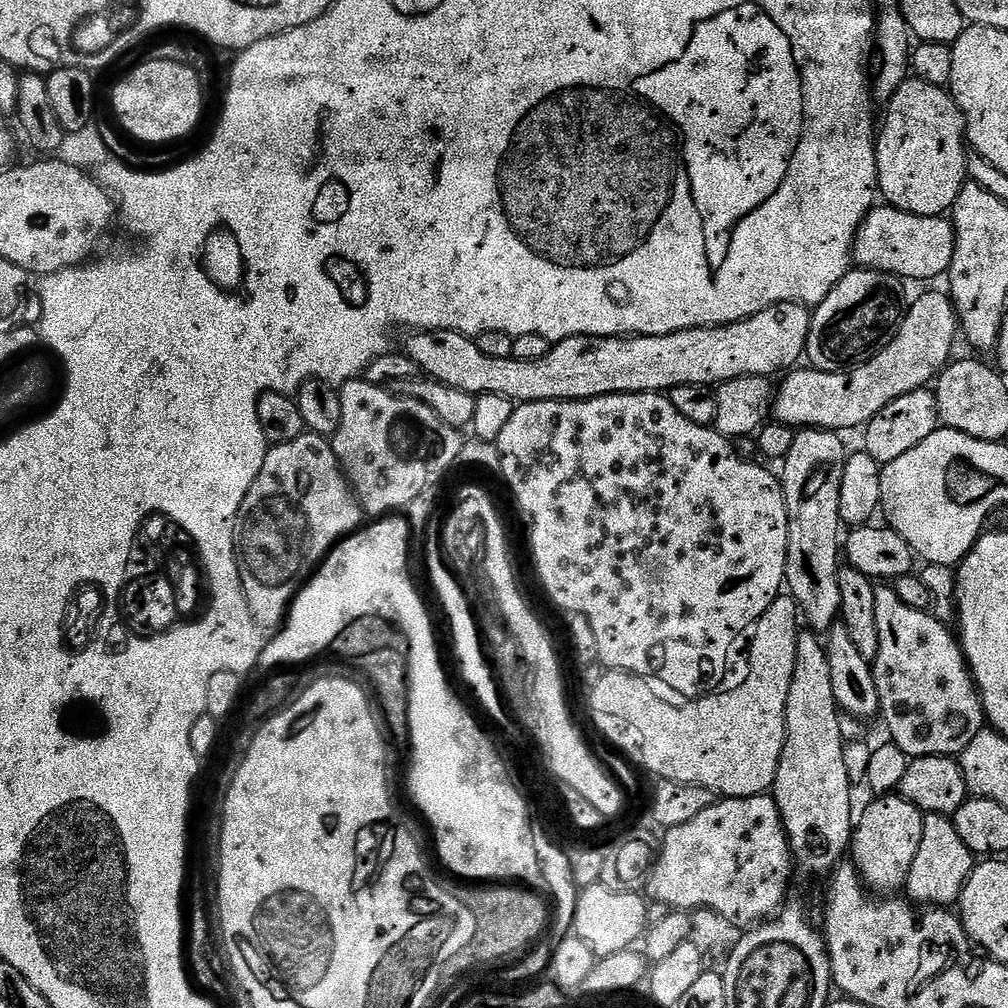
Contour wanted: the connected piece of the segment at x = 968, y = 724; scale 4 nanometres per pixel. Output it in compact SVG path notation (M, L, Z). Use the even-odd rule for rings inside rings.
M877 587L874 598L878 617L878 654L872 664L874 682L878 686L880 716L888 727L891 743L898 745L910 758L918 756L959 757L974 734L985 727L984 704L980 700L980 691L968 669L964 658L964 649L955 635L948 633L949 625L936 619L931 611L910 610L902 598L898 598L895 587Z

